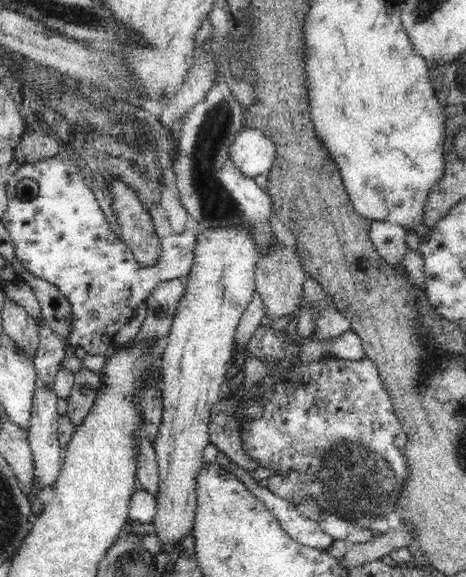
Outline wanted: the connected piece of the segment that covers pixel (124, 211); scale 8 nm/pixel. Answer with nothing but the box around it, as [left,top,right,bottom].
[109,177,160,267]

